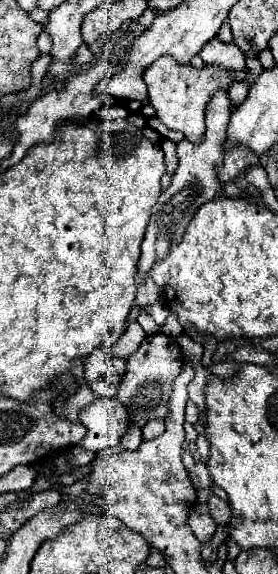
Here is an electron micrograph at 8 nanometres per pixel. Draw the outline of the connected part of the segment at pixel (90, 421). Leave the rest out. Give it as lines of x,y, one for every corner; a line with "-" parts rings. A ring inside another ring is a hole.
95,399
81,413
81,423
87,427
87,435
81,441
81,449
97,453
107,447
117,447
121,437
129,427
129,417
125,415
125,407
111,399

